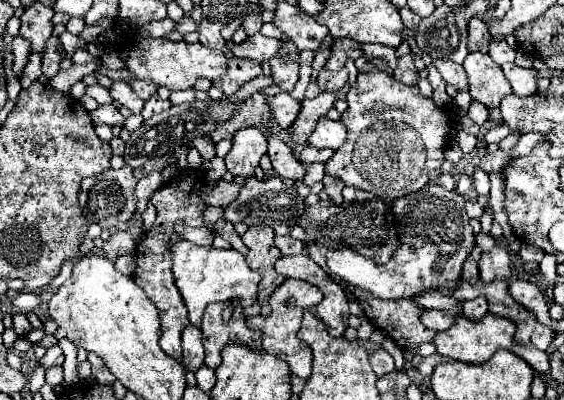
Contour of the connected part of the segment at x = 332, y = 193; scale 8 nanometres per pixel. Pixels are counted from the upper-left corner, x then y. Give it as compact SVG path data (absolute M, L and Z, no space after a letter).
M325 175L325 177L323 177L323 185L325 185L325 191L329 193L329 197L331 197L333 201L343 201L341 191L343 191L345 183L341 183L341 179L335 179L335 177L331 177L331 175Z

